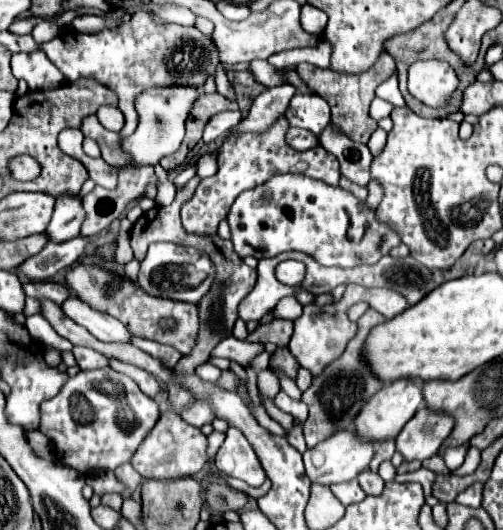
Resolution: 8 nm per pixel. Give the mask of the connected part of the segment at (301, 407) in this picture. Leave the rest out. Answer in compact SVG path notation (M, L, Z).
M280 391L274 399L274 403L282 411L292 415L294 419L303 422L308 417L308 407L301 401L290 398L284 391Z

